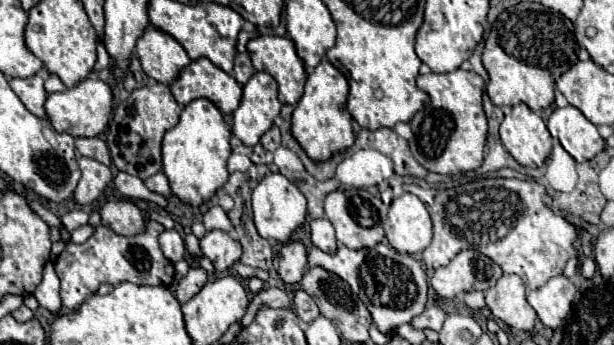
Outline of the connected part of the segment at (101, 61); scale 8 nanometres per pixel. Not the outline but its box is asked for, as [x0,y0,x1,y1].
[93,44,111,72]

